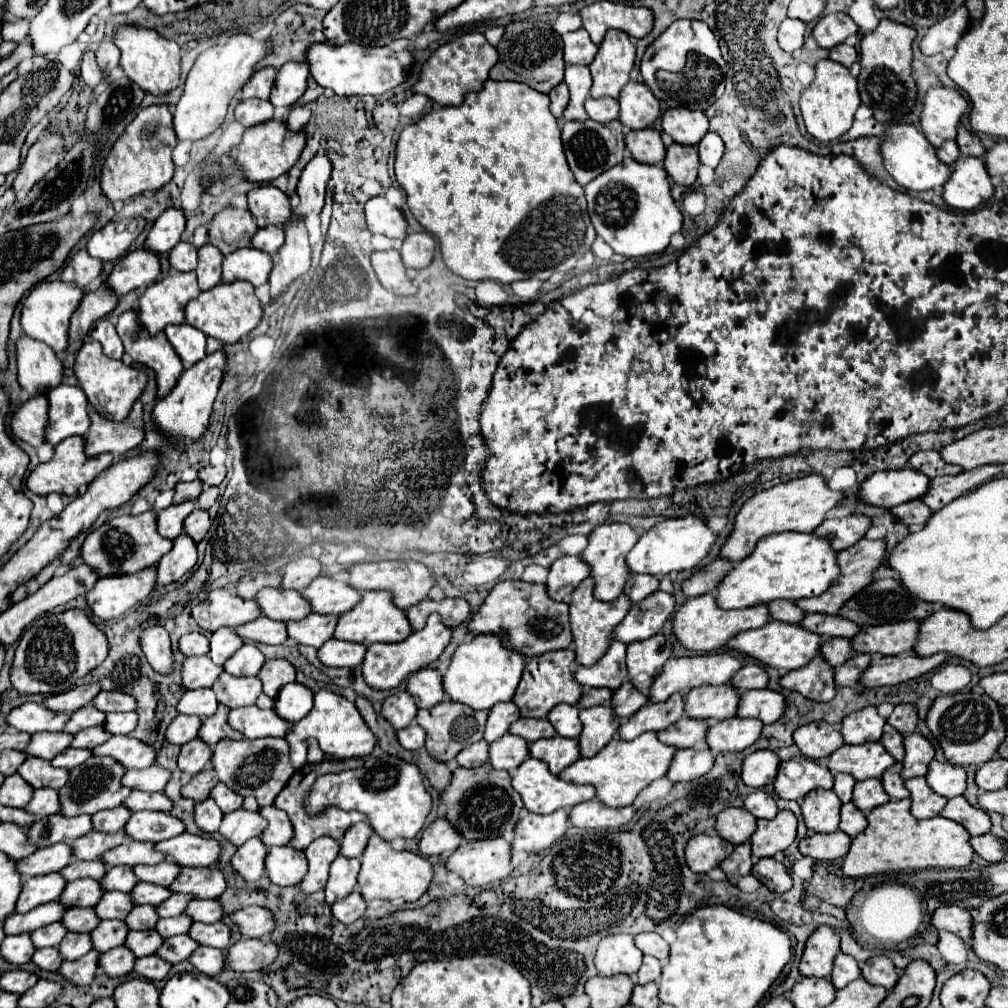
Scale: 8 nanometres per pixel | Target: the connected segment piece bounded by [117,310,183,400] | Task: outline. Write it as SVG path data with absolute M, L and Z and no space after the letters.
M127 310L119 316L119 322L117 322L117 334L121 336L123 340L123 346L125 346L125 352L137 362L137 364L143 364L147 368L151 368L155 372L155 380L157 380L157 400L165 398L165 394L169 394L173 390L173 386L177 384L179 376L183 374L183 364L181 364L181 358L173 352L169 340L165 338L163 332L159 332L155 338L151 338L145 328L141 328L141 322L137 318L137 312L135 310Z

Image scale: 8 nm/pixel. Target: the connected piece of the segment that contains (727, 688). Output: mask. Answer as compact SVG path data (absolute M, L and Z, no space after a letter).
M721 684L713 688L693 688L685 696L685 712L691 718L707 718L707 720L725 720L733 718L737 712L737 704L741 694L733 684Z

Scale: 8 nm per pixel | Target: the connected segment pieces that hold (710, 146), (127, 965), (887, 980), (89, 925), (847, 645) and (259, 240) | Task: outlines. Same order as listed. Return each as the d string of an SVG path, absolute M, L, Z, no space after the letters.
M707 132L703 140L697 144L697 152L699 152L701 164L715 168L723 156L723 142L715 132Z
M121 946L121 948L113 948L109 952L103 952L99 958L99 966L109 976L125 976L125 974L133 972L135 960L137 958L133 956L133 952L129 952L129 948L125 948L125 946Z
M883 954L869 958L869 960L863 964L861 972L863 972L863 978L865 978L869 984L881 984L881 982L871 982L871 980L883 980L881 986L887 988L887 990L891 990L891 988L897 984L897 980L899 980L899 974L897 974L893 962L891 962L887 956L883 956Z
M69 908L61 922L69 932L91 932L99 924L93 908Z
M825 638L821 644L821 656L825 656L831 666L845 664L845 660L849 660L853 654L857 652L853 652L849 638Z
M265 226L265 228L259 228L259 232L251 238L251 246L263 252L277 252L283 246L283 240L285 240L283 228Z

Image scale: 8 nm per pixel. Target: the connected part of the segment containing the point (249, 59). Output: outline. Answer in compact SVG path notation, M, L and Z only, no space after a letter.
M233 34L225 44L217 44L205 50L193 64L183 84L181 100L175 106L173 128L177 140L201 140L215 132L225 114L235 92L251 78L253 66L269 52L269 44L265 40L255 40L247 34Z

